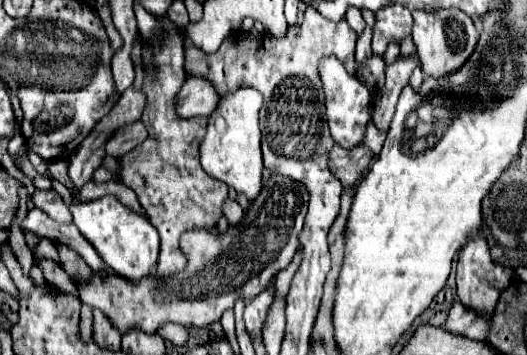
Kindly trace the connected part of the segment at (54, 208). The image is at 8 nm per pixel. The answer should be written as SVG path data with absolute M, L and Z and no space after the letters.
M35 189L31 199L33 199L35 207L45 211L51 219L55 219L59 223L71 223L71 213L55 189Z

